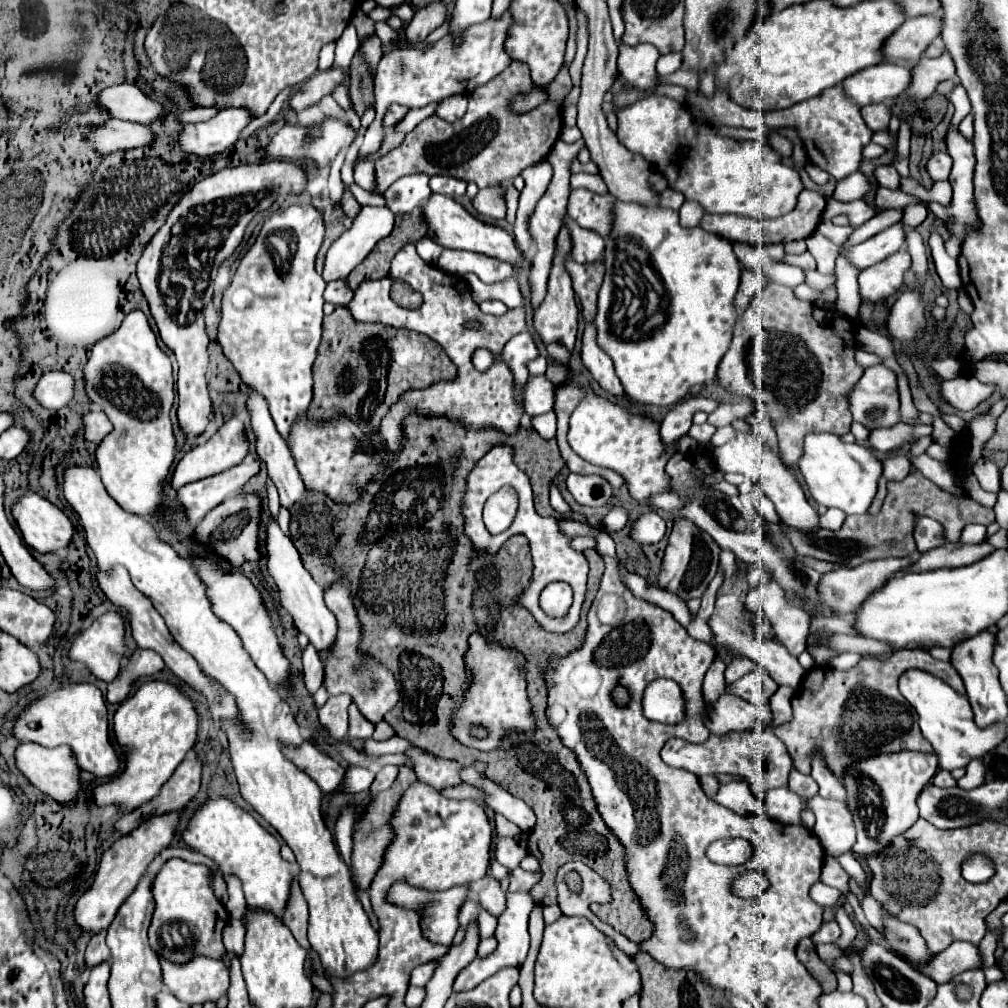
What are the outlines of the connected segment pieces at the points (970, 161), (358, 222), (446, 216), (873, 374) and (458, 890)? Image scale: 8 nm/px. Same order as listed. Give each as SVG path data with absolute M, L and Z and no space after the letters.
M949 130L945 142L947 142L947 152L953 158L953 170L951 170L951 176L949 176L949 182L953 184L953 200L947 206L931 202L929 210L933 210L933 214L943 222L943 226L947 228L947 232L951 232L959 242L963 242L967 234L979 232L979 228L981 228L981 220L977 216L977 206L975 206L973 186L975 170L974 146L973 142L967 140L959 130Z
M363 206L359 210L359 214L355 216L353 224L349 230L345 230L335 242L333 246L329 248L325 258L325 270L323 270L323 278L327 282L331 280L339 280L339 278L347 278L349 272L361 264L365 260L365 256L373 250L373 246L387 238L393 230L393 224L395 224L395 214L389 210L389 208L377 208L377 206Z
M431 194L431 198L427 200L427 204L423 204L423 214L425 220L429 224L429 234L435 238L435 242L439 242L443 248L453 248L453 250L469 250L469 252L477 252L477 254L485 254L503 262L509 262L513 268L523 268L525 272L531 270L531 260L527 260L521 250L515 246L513 236L495 226L495 224L487 224L481 222L479 218L471 216L461 204L457 204L453 198L449 196L441 196L441 194Z
M883 364L865 368L865 374L849 392L849 410L853 420L867 430L895 426L901 420L895 372Z
M395 882L389 888L387 902L395 902L395 906L421 912L421 932L425 934L425 938L433 944L451 946L453 936L459 928L457 914L459 914L459 908L463 906L463 902L467 898L467 892L469 892L469 886L453 886L449 890L443 890L443 892L429 892L429 890L423 890L423 888L409 886L407 882Z

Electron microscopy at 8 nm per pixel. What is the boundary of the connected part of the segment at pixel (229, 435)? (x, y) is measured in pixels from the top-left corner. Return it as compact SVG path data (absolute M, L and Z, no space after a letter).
M231 418L203 446L199 444L197 448L189 450L179 460L179 464L175 468L175 474L173 474L173 480L171 480L171 486L181 488L181 486L185 486L189 482L195 482L195 480L207 478L207 476L215 476L215 474L219 474L223 470L229 470L231 466L241 464L247 454L249 454L249 442L247 442L247 436L245 436L245 426L243 426L241 420Z

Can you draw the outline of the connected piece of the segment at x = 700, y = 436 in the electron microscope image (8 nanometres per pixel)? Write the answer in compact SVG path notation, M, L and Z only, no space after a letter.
M704 423L701 425L693 424L688 434L698 443L706 443L711 440L715 432L716 428L713 425Z

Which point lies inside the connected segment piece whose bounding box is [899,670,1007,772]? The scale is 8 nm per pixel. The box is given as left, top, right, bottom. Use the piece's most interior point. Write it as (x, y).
(945, 717)

